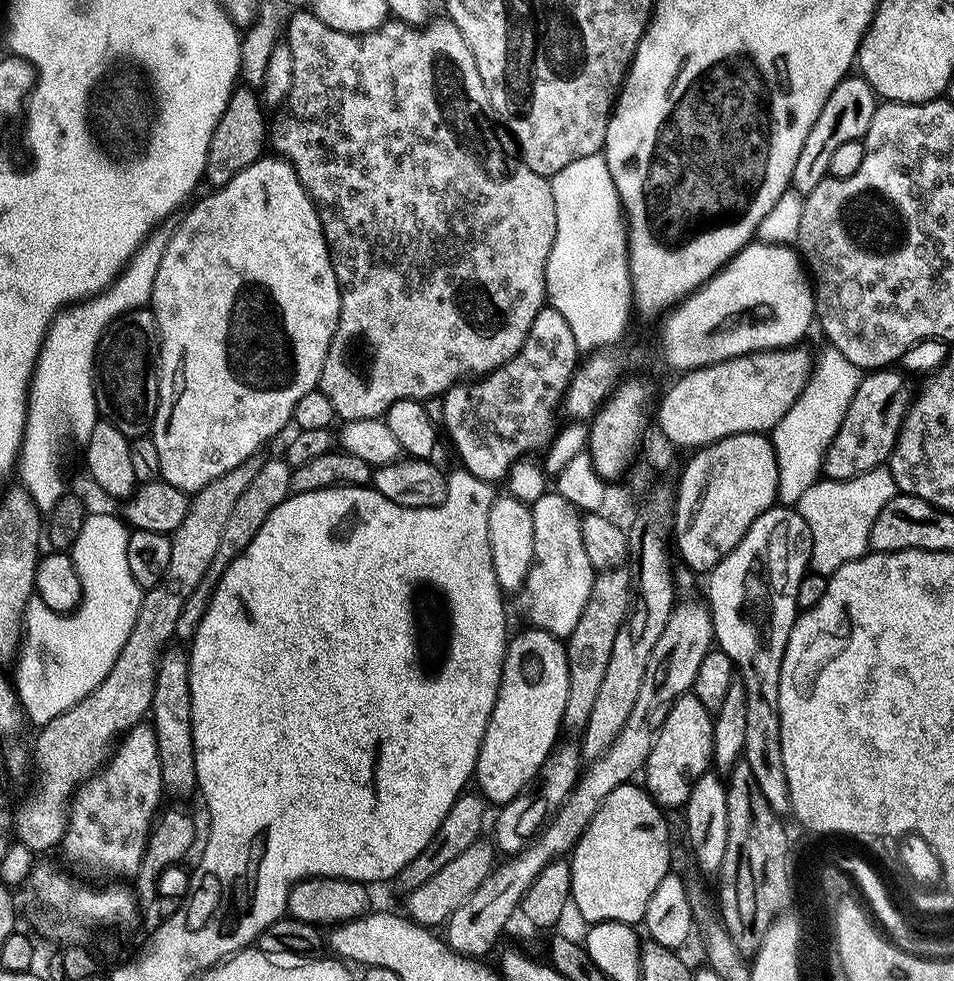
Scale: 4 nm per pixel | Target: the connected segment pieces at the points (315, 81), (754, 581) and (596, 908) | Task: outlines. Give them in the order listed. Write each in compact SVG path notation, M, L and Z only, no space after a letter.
M308 10L296 12L293 16L291 13L287 17L286 43L293 62L290 94L275 113L276 121L273 124L271 121L270 144L292 165L315 204L324 227L328 253L340 283L340 321L336 323L335 334L339 344L341 340L340 364L344 368L355 366L352 348L360 359L356 364L356 372L360 376L352 372L344 376L349 388L336 384L330 389L335 397L335 411L339 419L380 418L394 402L428 402L431 396L443 397L452 385L461 383L465 378L476 378L501 368L506 361L514 358L514 354L518 354L518 350L522 350L534 318L538 318L540 311L546 307L548 291L544 271L556 233L556 211L549 177L534 174L534 170L523 166L504 168L504 164L511 162L512 156L496 133L497 125L488 121L492 107L486 86L482 86L482 74L478 74L478 66L474 66L474 54L470 54L470 46L466 46L466 38L462 38L462 30L458 30L458 26L447 18L432 18L419 26L389 18L373 32L343 32L326 26L326 22L316 17L315 11Z
M773 506L766 509L746 530L746 534L707 573L708 596L706 603L712 614L712 635L717 649L724 651L732 660L733 669L746 692L746 742L742 758L750 762L750 770L754 770L754 778L758 778L758 786L762 786L762 794L766 802L777 814L789 811L788 783L786 768L782 766L782 742L780 741L780 711L778 710L778 682L782 658L786 650L786 642L790 638L790 630L796 624L798 605L796 595L800 582L809 571L811 558L811 534L806 522L792 506Z
M629 782L610 790L598 806L592 821L580 835L580 841L570 853L572 866L572 899L574 908L589 925L600 924L603 920L613 920L633 926L639 925L646 914L646 902L654 894L658 882L669 875L672 864L672 848L668 845L668 824L659 804L648 795L639 783Z

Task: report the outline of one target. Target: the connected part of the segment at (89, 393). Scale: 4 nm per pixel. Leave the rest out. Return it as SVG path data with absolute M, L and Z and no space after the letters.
M157 234L148 238L136 249L131 260L124 266L124 271L112 281L102 292L102 298L97 300L87 298L79 301L67 310L56 313L48 325L48 333L40 347L36 365L32 371L32 380L28 384L28 409L24 419L24 436L20 439L20 455L18 457L19 483L28 491L30 498L41 513L47 514L58 502L58 498L65 495L64 472L60 469L60 455L64 452L64 439L71 432L87 434L96 425L98 413L96 411L96 385L94 383L94 369L98 363L98 345L105 328L116 319L117 315L125 310L145 307L151 298L151 287L154 286L156 268L163 255L165 237Z

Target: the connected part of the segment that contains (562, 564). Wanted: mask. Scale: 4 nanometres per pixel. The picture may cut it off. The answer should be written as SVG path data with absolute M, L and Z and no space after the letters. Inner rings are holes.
M555 490L545 491L544 495L531 501L532 521L534 522L534 554L535 563L524 580L524 586L518 593L520 608L524 611L527 623L533 628L549 632L551 636L568 637L578 626L578 618L582 618L582 610L586 606L586 598L590 598L594 569L590 558L586 558L586 546L582 546L581 513L566 498L562 498Z

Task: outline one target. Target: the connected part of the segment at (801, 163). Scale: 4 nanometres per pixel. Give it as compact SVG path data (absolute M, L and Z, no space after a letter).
M849 74L840 81L840 85L826 98L826 106L822 106L822 114L818 114L818 122L810 126L810 134L806 134L806 142L802 142L802 154L798 154L798 162L794 162L791 191L807 194L818 186L818 182L828 179L830 157L834 150L842 146L842 142L863 140L868 133L870 122L878 110L878 97L872 87L859 74Z

